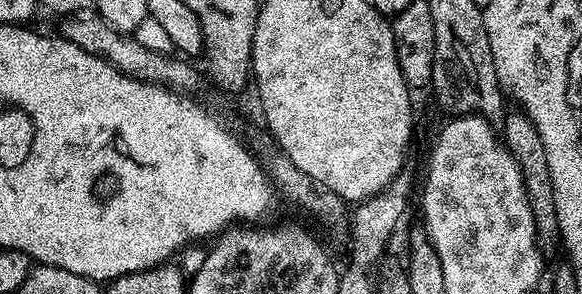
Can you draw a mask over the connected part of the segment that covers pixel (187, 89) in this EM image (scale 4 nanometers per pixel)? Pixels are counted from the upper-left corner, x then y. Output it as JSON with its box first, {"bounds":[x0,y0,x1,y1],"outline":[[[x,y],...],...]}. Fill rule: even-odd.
{"bounds":[59,16,201,96],"outline":[[[89,16],[66,17],[62,21],[65,23],[59,30],[60,37],[74,42],[79,48],[83,48],[83,52],[91,52],[95,56],[99,56],[121,73],[132,78],[138,78],[140,82],[151,82],[155,86],[165,86],[169,90],[176,90],[178,94],[186,96],[193,96],[198,93],[196,90],[201,86],[201,74],[195,67],[188,66],[185,63],[188,61],[184,57],[161,54],[158,50],[147,48],[143,44],[139,44],[139,40],[135,36],[120,34],[114,26],[110,26],[100,16],[85,17]]]}

